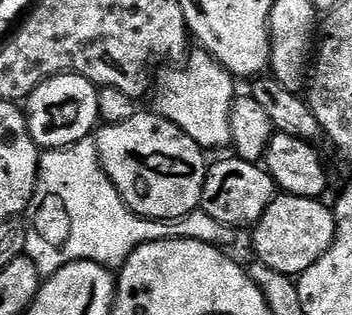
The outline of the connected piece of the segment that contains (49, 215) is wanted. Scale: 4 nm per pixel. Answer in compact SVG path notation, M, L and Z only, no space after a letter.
M94 137L81 140L77 144L69 144L65 148L48 150L40 157L39 179L31 203L25 211L25 225L26 257L33 260L33 264L43 276L56 274L62 266L70 262L96 262L108 268L115 268L126 262L128 256L146 242L160 242L170 238L197 240L210 246L231 248L227 246L234 244L236 234L232 227L221 224L221 220L213 220L213 216L206 214L202 208L173 220L142 218L140 214L134 214L121 200L117 188L113 188L109 176L103 170L103 165L99 163Z

